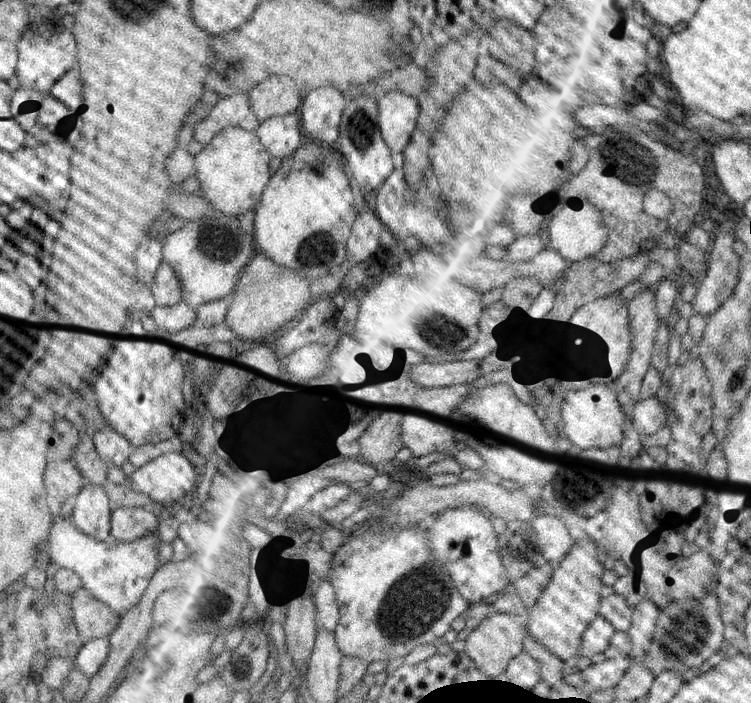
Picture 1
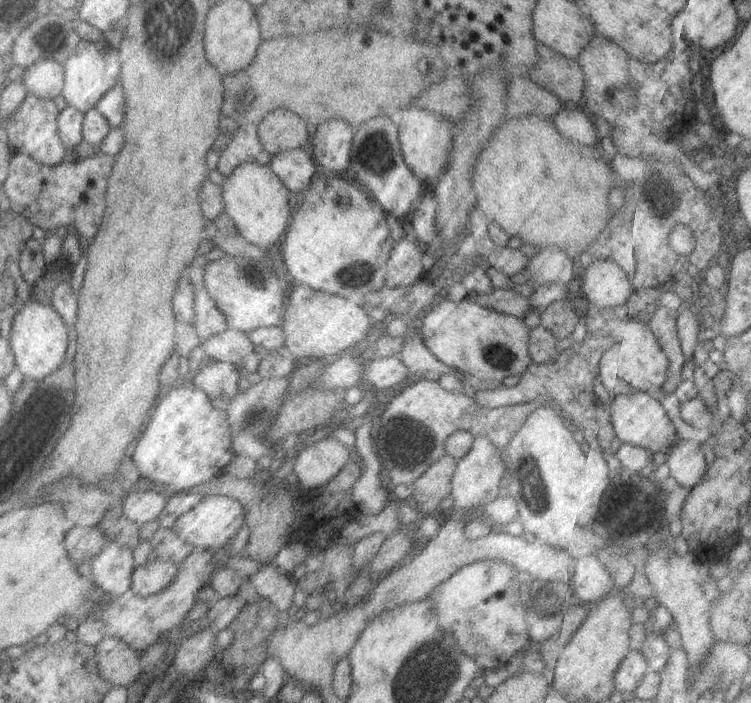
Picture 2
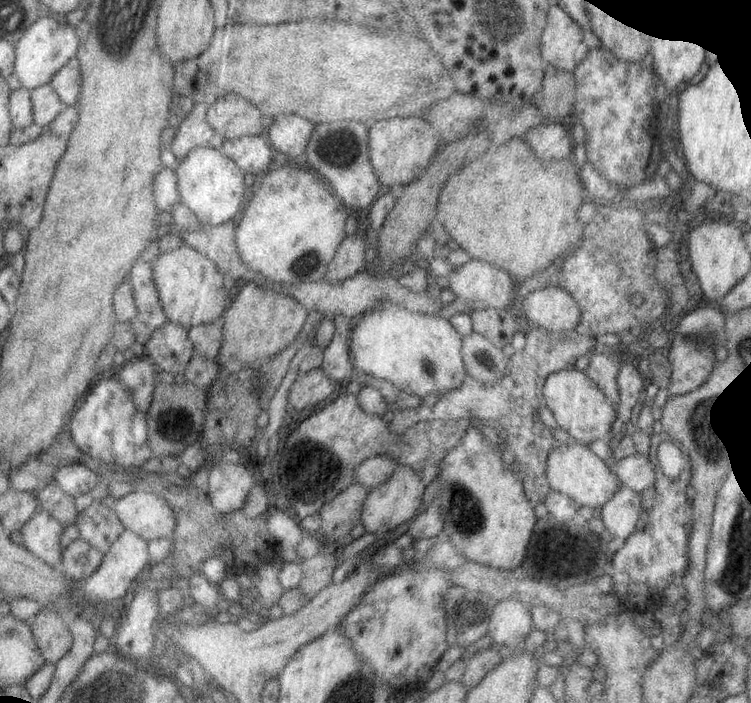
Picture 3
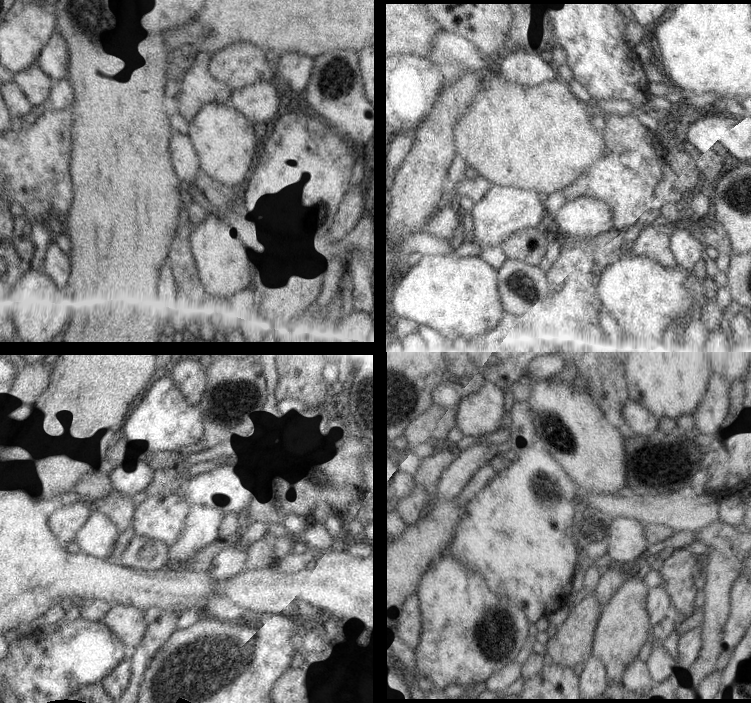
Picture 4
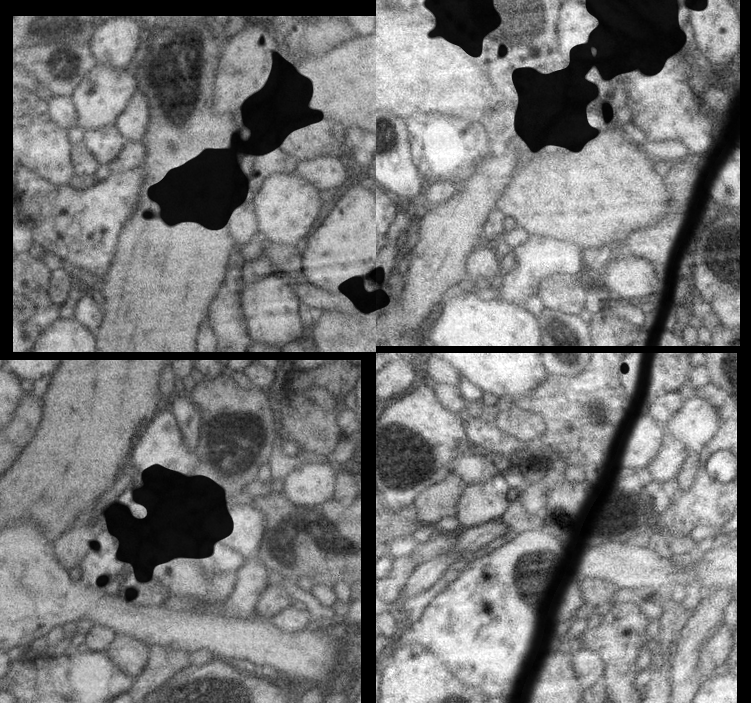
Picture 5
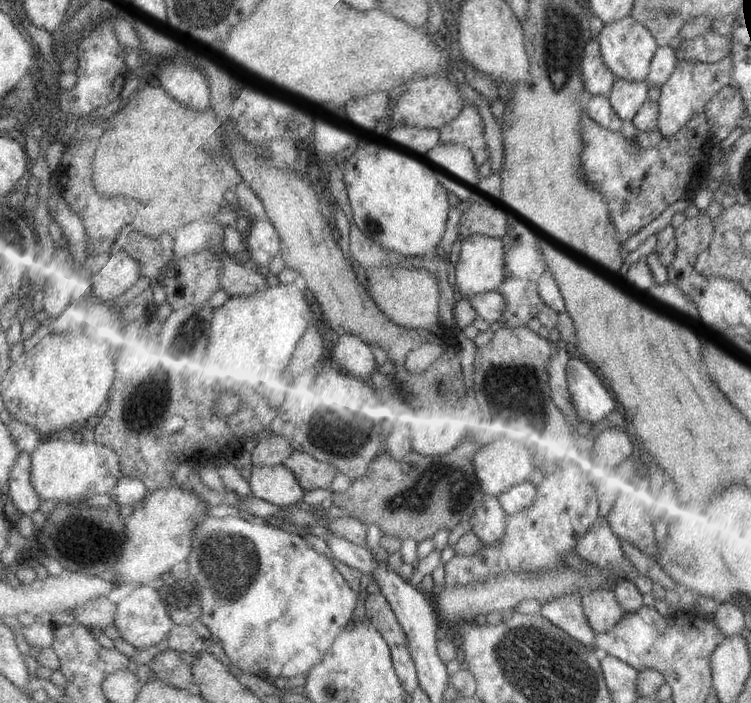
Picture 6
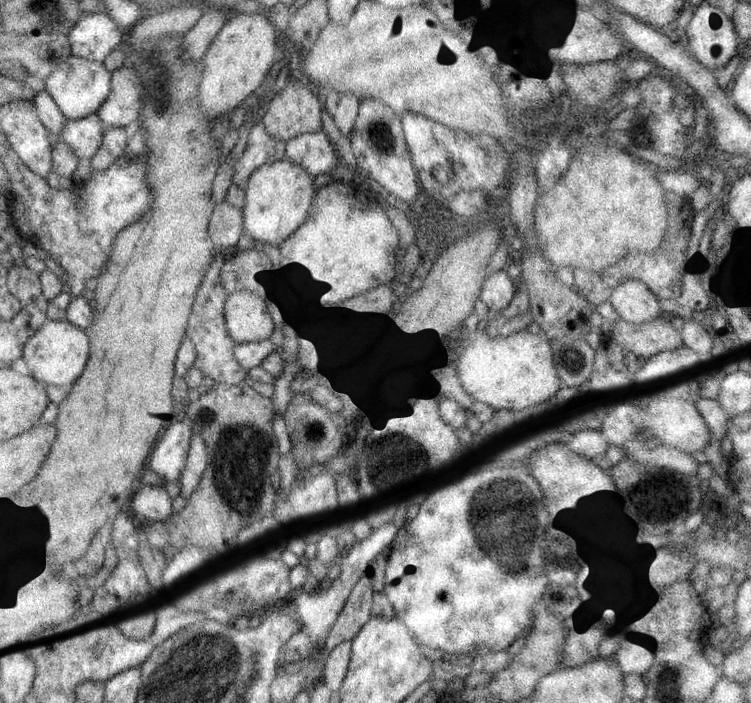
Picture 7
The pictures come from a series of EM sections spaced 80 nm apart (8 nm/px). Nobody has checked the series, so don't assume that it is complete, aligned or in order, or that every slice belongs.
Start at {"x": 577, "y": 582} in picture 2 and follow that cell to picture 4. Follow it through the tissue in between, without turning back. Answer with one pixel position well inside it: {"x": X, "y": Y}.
{"x": 627, "y": 541}

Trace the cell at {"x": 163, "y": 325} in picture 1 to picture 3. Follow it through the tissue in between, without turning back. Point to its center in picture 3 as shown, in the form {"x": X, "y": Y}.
{"x": 169, "y": 347}

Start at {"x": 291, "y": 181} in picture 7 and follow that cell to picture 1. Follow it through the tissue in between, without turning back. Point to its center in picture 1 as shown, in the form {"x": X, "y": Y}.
{"x": 232, "y": 165}

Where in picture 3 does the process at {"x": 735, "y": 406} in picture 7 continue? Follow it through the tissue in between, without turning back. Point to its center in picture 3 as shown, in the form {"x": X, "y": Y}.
{"x": 637, "y": 473}

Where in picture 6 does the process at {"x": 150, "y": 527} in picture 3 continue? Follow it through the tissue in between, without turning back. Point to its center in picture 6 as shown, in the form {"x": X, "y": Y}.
{"x": 499, "y": 467}

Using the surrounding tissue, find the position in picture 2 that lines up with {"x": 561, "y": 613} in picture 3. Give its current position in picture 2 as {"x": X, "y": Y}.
{"x": 642, "y": 568}

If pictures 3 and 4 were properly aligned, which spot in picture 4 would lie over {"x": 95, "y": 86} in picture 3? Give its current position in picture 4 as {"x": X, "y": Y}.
{"x": 79, "y": 61}

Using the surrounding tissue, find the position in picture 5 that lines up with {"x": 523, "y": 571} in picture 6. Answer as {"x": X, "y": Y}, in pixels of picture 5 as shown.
{"x": 219, "y": 622}

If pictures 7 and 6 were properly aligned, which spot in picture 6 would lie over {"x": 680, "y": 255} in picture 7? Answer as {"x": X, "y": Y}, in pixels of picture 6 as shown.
{"x": 72, "y": 208}

